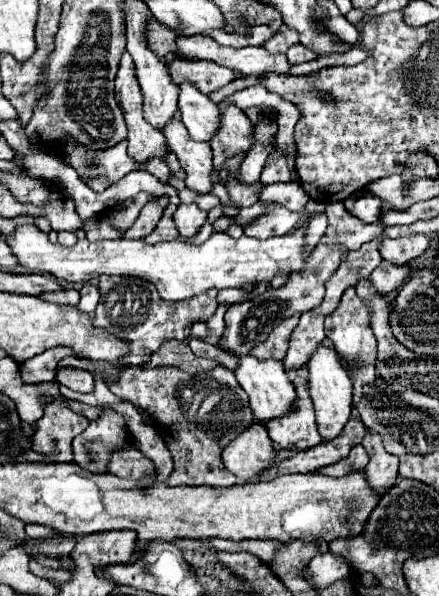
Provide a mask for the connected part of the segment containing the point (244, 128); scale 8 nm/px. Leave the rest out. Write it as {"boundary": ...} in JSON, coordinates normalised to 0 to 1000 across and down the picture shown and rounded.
{"boundary":[[[508,166],[499,176],[503,193],[499,193],[499,213],[490,230],[476,237],[481,250],[485,250],[485,277],[508,284],[508,273],[517,263],[549,257],[549,253],[567,253],[572,240],[572,220],[576,220],[576,206],[558,196],[558,190],[535,180],[531,173],[522,173],[517,166]]]}

